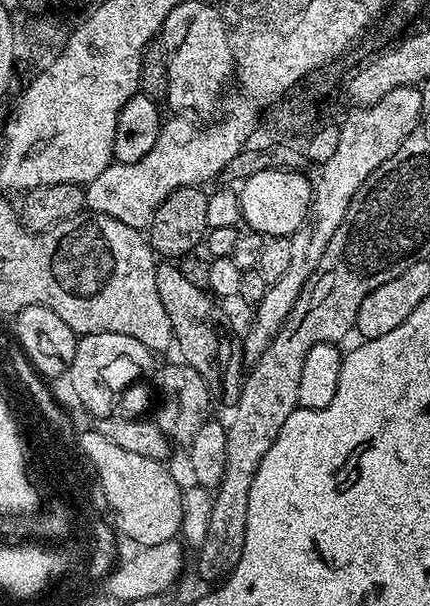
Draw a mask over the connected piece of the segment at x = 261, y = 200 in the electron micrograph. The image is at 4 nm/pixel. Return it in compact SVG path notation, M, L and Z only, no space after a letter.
M289 169L262 170L242 181L238 189L241 220L250 231L259 232L265 238L285 236L290 238L301 226L311 205L313 184L302 172Z

